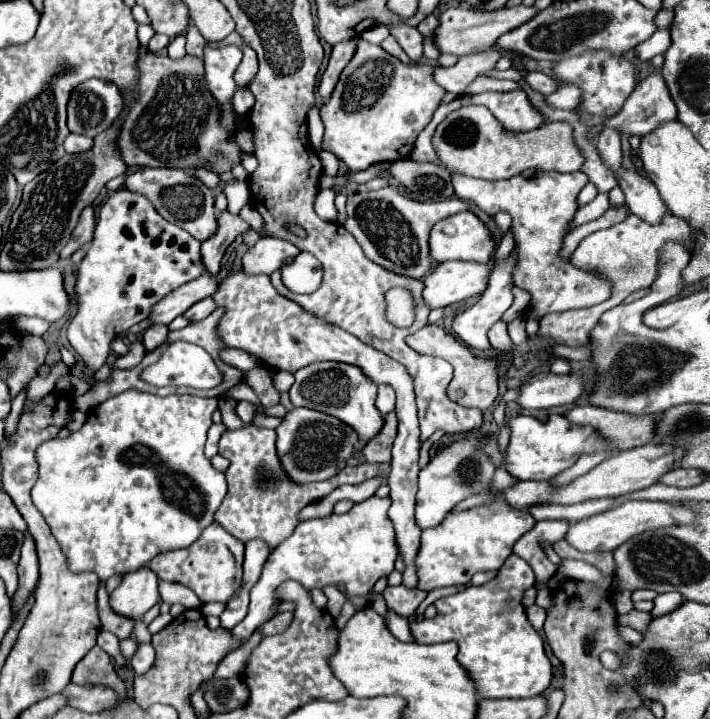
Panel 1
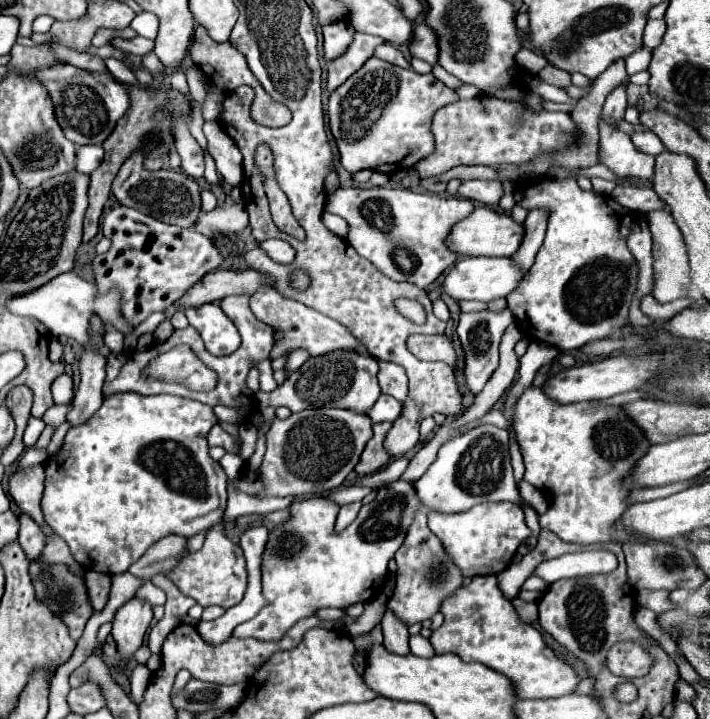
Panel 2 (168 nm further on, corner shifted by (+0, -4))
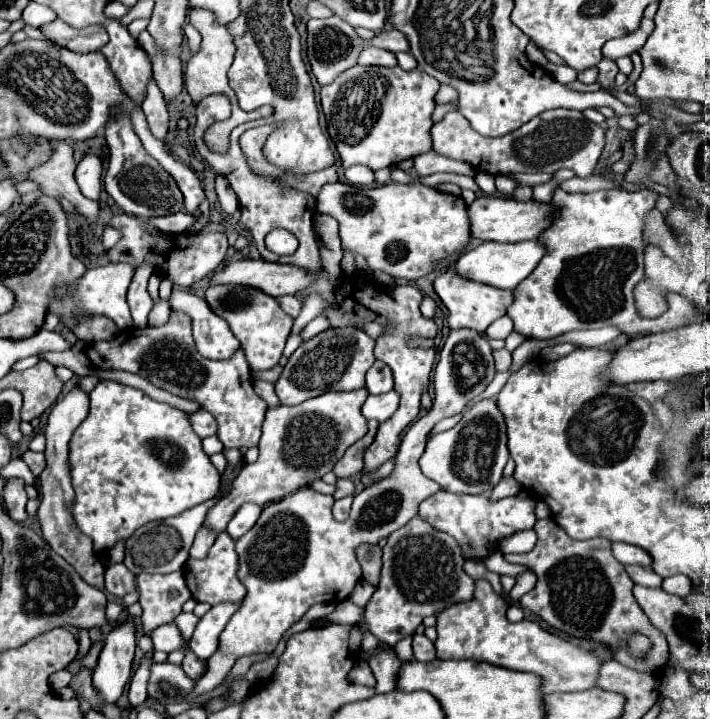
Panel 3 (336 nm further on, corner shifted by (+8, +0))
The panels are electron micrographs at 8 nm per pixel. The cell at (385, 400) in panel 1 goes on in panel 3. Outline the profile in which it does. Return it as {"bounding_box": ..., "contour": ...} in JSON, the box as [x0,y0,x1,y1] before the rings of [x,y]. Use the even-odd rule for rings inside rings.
{"bounding_box":[362,391,400,423],"contour":[[[390,391],[384,395],[370,395],[362,405],[362,415],[366,419],[384,423],[394,415],[394,411],[398,409],[398,403],[400,403],[400,395],[396,391]]]}

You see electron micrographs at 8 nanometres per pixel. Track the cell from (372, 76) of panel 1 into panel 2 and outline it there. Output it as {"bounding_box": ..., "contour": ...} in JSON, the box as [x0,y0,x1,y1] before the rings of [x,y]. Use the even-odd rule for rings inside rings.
{"bounding_box":[328,57,456,175],"contour":[[[370,57],[332,91],[328,101],[330,131],[340,151],[340,165],[348,173],[370,169],[388,175],[414,167],[422,157],[432,153],[432,115],[456,99],[456,93],[432,73],[422,75],[414,69],[402,69]]]}

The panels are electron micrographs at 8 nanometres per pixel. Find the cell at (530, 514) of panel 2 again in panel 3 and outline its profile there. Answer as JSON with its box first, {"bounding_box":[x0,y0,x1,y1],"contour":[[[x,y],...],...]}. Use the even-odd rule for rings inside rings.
{"bounding_box":[490,477,522,500],"contour":[[[510,477],[510,479],[502,479],[502,481],[492,489],[490,499],[499,500],[508,497],[508,495],[516,495],[520,489],[522,489],[522,487],[520,487],[520,483],[518,483],[514,477]]]}

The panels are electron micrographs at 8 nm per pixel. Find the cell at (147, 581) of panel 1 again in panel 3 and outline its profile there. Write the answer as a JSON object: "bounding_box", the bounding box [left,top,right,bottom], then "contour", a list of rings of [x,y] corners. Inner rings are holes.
{"bounding_box":[92,621,134,703],"contour":[[[124,621],[124,625],[120,623],[108,633],[98,657],[98,665],[92,673],[92,685],[100,693],[102,703],[116,703],[122,697],[132,673],[134,651],[134,625],[132,621]]]}

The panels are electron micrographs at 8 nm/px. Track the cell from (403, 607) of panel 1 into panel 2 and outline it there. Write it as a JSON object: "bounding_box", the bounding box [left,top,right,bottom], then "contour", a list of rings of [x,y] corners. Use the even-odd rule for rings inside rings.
{"bounding_box":[382,609,408,655],"contour":[[[390,609],[386,611],[382,619],[382,631],[384,631],[384,647],[392,653],[406,655],[408,651],[408,625],[396,617]]]}

